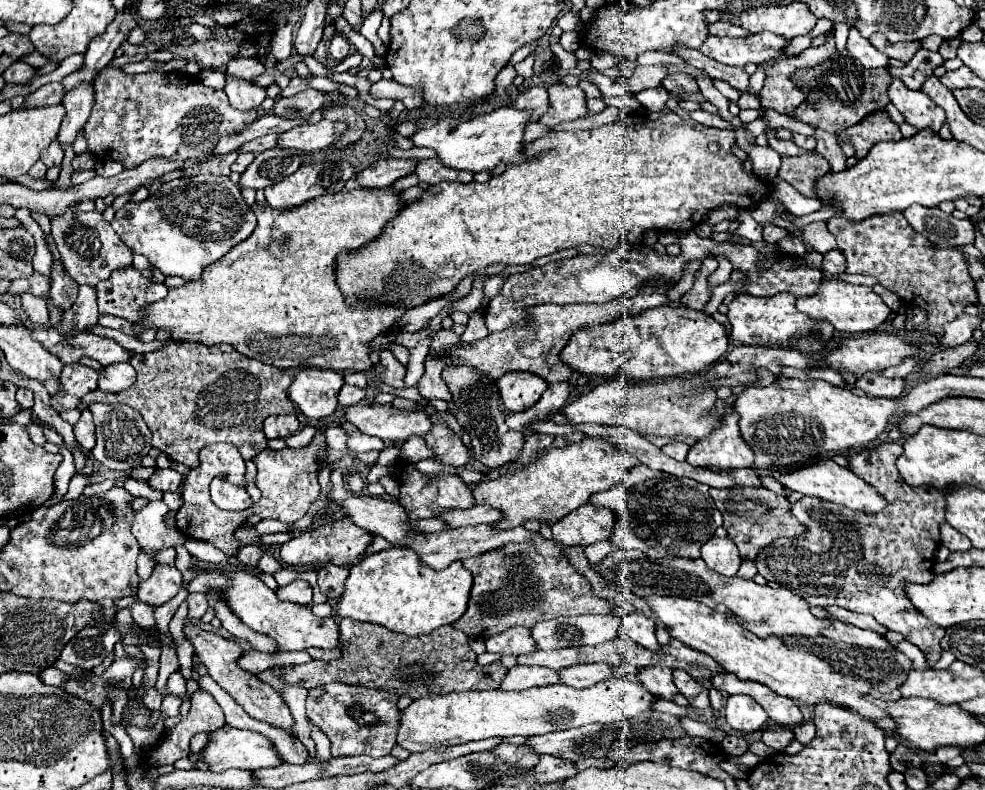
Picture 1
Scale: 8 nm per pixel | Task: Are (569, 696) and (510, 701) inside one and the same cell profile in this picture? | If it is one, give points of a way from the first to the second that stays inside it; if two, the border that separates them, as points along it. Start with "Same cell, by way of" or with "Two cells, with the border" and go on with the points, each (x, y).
Same cell, by way of (541, 699)

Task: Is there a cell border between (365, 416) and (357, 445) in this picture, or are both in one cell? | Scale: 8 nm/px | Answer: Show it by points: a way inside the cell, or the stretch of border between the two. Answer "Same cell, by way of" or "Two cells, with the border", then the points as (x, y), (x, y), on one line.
Two cells, with the border (344, 420), (348, 420), (352, 425), (356, 425), (360, 431), (374, 437), (379, 437), (382, 441), (388, 443)

